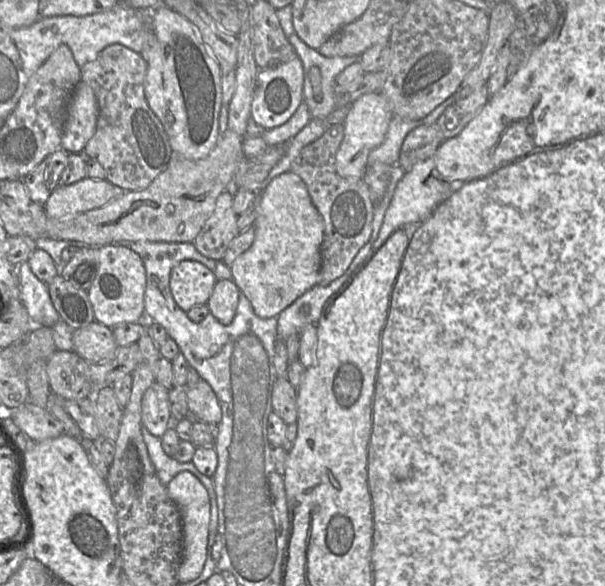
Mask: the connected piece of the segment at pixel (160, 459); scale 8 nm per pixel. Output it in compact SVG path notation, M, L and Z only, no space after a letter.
M143 425L141 427L143 440L146 444L149 457L154 465L156 474L163 485L167 485L177 474L189 472L196 476L207 489L211 501L211 522L209 526L209 543L213 541L217 529L217 504L212 477L200 473L192 462L180 463L173 457L168 456L162 448L159 437L152 435Z

